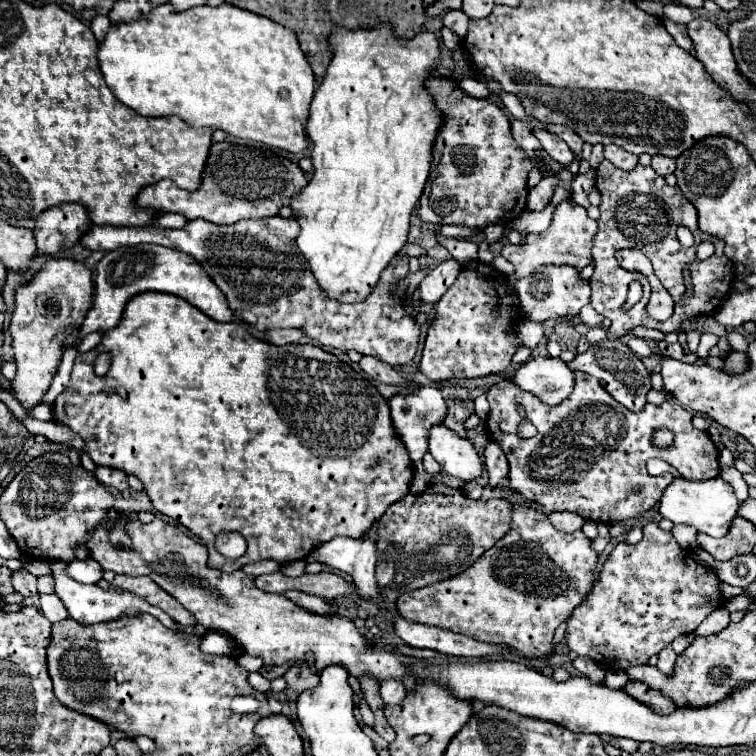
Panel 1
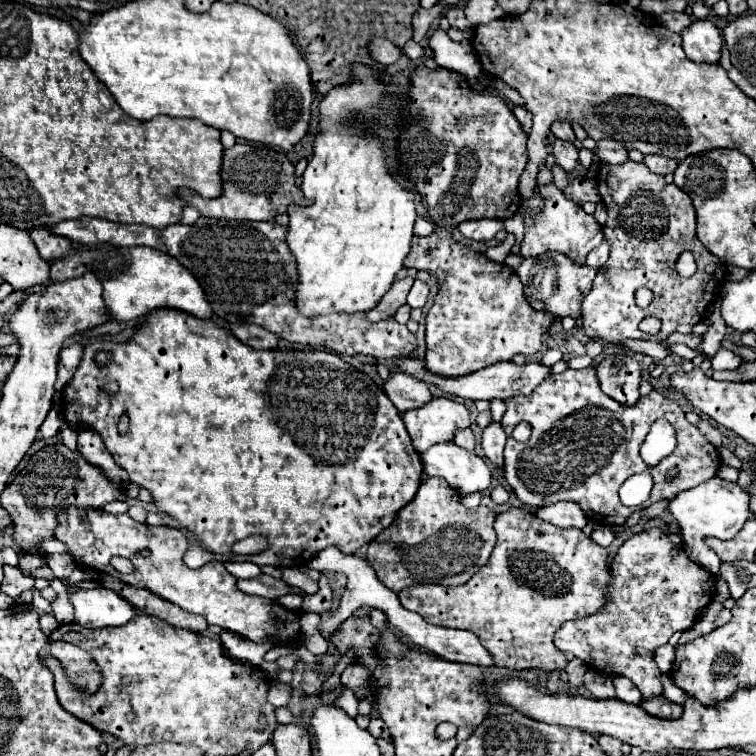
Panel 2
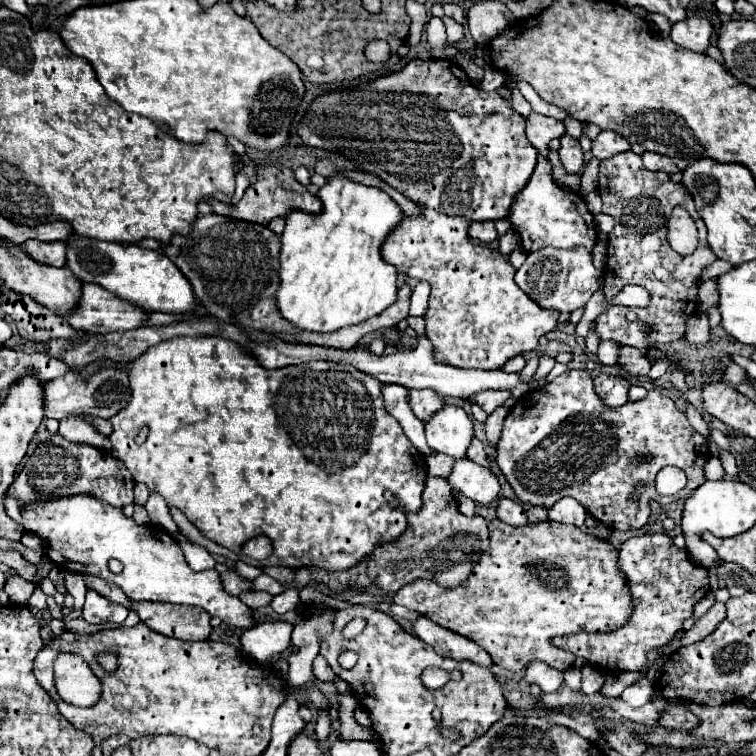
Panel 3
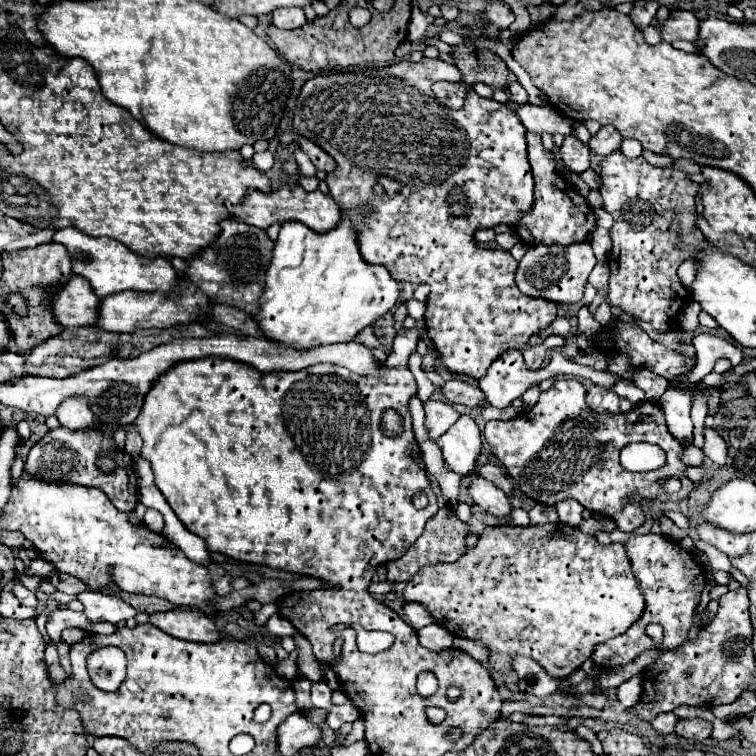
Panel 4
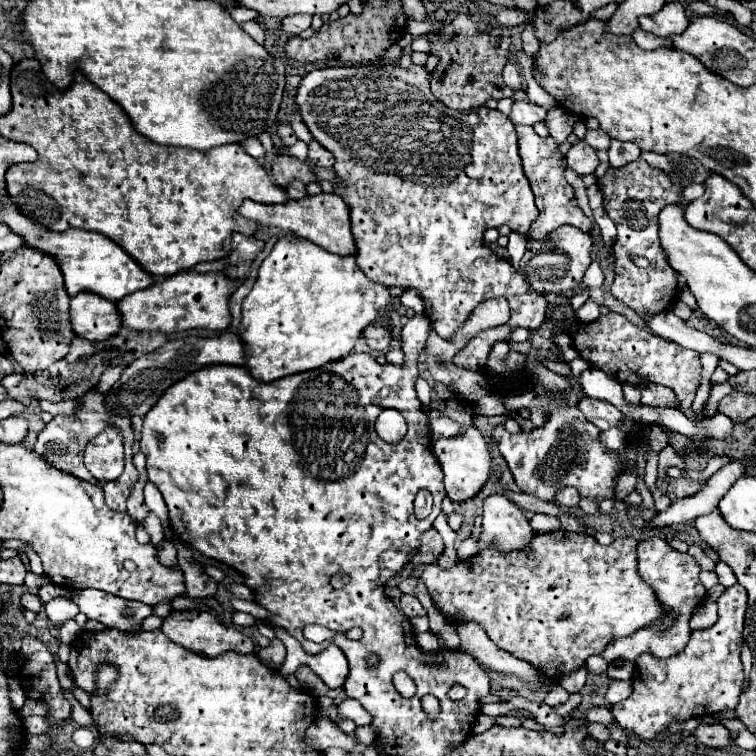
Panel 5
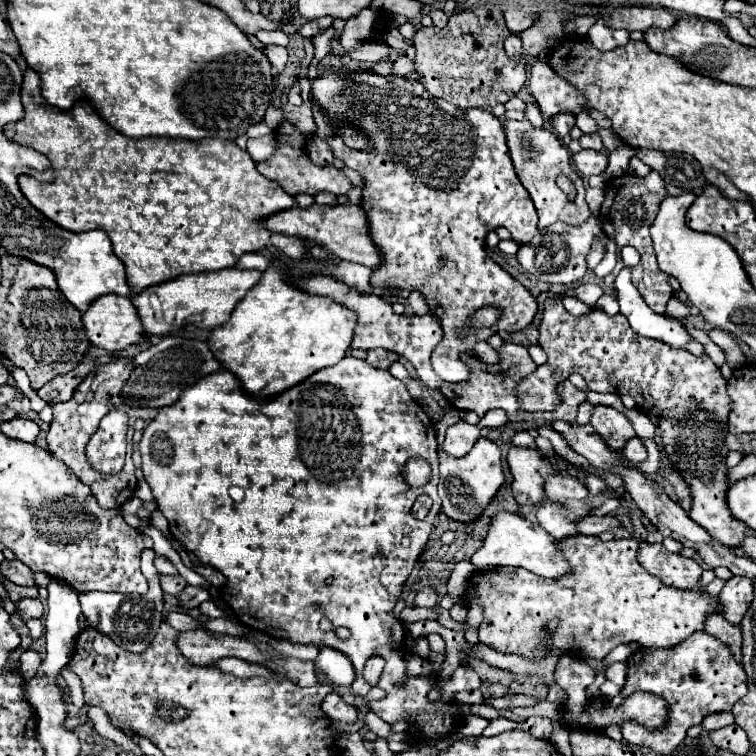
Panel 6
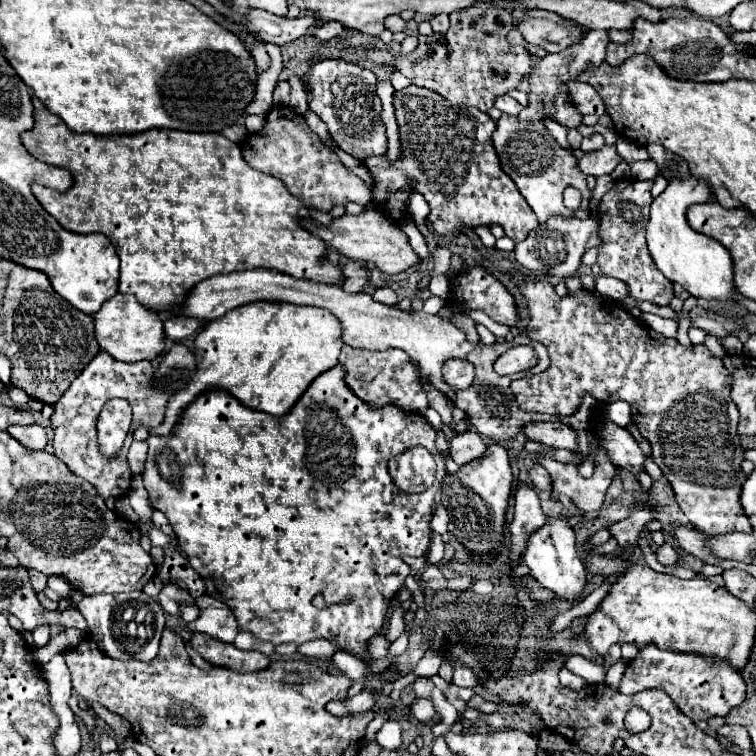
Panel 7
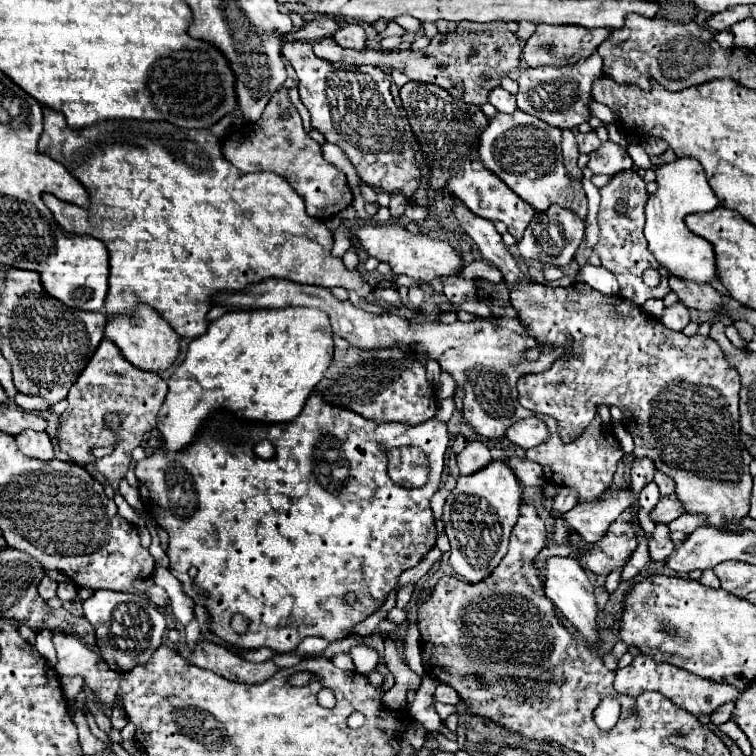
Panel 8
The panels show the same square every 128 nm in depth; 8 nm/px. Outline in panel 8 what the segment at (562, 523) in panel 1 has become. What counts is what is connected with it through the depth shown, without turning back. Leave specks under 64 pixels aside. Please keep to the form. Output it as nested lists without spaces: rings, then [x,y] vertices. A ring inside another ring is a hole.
[[[504,458],[508,462],[508,466],[514,470],[514,474],[518,476],[518,480],[524,484],[524,486],[536,486],[536,488],[542,488],[544,486],[544,474],[542,474],[542,466],[532,462],[532,460],[526,460],[526,458]]]

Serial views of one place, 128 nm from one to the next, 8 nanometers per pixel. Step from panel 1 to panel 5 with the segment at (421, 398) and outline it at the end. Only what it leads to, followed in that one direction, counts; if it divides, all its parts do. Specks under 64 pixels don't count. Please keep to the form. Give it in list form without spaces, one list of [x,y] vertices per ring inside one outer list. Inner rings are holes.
[[[464,406],[460,412],[456,412],[454,420],[460,424],[460,434],[432,442],[432,454],[438,458],[438,462],[442,466],[446,494],[454,502],[460,502],[460,500],[468,500],[468,498],[476,496],[480,492],[482,484],[488,480],[490,452],[488,452],[488,444],[486,444],[484,436],[480,434],[480,430],[472,422],[472,410],[468,406]]]

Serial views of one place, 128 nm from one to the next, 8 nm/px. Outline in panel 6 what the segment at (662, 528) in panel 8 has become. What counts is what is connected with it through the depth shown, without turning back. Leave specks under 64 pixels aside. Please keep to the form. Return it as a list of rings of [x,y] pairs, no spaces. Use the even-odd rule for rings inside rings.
[[[642,542],[638,550],[640,566],[656,576],[662,584],[678,590],[702,590],[702,566],[694,558],[668,552],[660,542]]]

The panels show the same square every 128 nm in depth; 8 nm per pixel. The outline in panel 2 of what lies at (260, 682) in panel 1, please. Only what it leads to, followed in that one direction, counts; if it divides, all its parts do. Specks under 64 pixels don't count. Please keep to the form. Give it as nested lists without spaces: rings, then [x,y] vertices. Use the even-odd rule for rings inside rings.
[[[272,682],[268,688],[268,702],[272,706],[286,706],[290,700],[290,692],[292,692],[290,686],[280,684],[280,682]]]

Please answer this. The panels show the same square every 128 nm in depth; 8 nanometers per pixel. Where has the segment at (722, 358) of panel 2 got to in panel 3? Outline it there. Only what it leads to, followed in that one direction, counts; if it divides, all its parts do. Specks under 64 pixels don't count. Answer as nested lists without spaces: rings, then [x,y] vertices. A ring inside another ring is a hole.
[[[732,360],[729,363],[724,375],[725,380],[732,385],[744,382],[748,377],[746,371]]]

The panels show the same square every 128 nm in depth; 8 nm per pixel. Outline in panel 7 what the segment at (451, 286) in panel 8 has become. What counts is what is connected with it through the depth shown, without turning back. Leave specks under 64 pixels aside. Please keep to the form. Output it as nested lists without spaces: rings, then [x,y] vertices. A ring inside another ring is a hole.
[[[364,208],[356,216],[344,214],[340,218],[334,218],[330,226],[318,226],[308,220],[302,220],[300,226],[304,226],[308,232],[314,232],[314,236],[322,238],[330,248],[334,248],[348,260],[362,262],[362,264],[374,262],[376,268],[380,268],[384,274],[398,274],[418,262],[418,256],[408,244],[406,234],[398,226],[390,224],[376,208]]]

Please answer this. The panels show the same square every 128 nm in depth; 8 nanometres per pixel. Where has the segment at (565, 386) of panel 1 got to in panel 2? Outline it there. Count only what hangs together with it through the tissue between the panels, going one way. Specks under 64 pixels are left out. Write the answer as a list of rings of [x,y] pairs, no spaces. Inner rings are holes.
[[[406,358],[404,362],[400,362],[400,370],[410,374],[410,376],[416,376],[428,384],[436,384],[440,390],[448,392],[448,394],[454,394],[454,396],[462,396],[462,398],[472,398],[472,400],[494,400],[494,398],[500,398],[500,400],[506,400],[506,398],[512,398],[512,396],[520,396],[520,394],[530,394],[536,386],[540,386],[552,372],[548,366],[544,364],[514,364],[514,362],[498,362],[498,364],[492,364],[490,368],[482,368],[482,372],[474,372],[470,376],[460,376],[460,378],[444,378],[444,376],[434,376],[430,372],[426,372],[424,364],[418,362],[418,360],[412,360],[412,358]]]

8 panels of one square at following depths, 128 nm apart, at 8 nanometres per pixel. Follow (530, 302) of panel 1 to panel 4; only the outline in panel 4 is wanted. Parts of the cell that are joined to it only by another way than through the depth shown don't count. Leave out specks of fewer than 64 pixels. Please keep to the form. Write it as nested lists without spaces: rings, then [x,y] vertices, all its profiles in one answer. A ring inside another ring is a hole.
[[[588,242],[570,244],[566,248],[540,244],[534,248],[528,248],[526,256],[520,260],[520,266],[516,270],[516,284],[520,292],[524,292],[526,296],[546,298],[554,304],[576,304],[582,300],[584,286],[594,266],[596,266],[596,256]]]

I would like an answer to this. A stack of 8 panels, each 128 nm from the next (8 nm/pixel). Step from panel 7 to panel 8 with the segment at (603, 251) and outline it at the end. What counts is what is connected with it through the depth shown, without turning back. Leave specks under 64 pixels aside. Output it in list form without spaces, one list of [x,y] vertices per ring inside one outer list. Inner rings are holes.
[[[632,170],[620,172],[616,176],[612,176],[612,180],[600,188],[602,194],[602,202],[600,202],[600,212],[598,212],[598,222],[600,222],[600,242],[594,248],[594,252],[600,256],[602,266],[606,270],[610,270],[620,284],[620,296],[642,306],[646,300],[650,298],[664,298],[670,292],[668,286],[668,272],[666,268],[662,268],[652,252],[646,246],[646,238],[644,238],[644,206],[648,200],[648,192],[646,192],[646,182],[642,176],[638,176]],[[648,268],[656,268],[660,272],[660,284],[656,288],[650,288],[644,284],[642,274]]]

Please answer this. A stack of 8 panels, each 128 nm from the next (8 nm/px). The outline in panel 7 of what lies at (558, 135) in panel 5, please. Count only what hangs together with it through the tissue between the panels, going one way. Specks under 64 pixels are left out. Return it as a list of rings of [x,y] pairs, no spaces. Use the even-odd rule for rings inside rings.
[[[588,30],[578,44],[572,44],[572,46],[568,46],[566,50],[562,50],[558,54],[548,54],[546,58],[538,60],[534,64],[534,68],[532,68],[530,78],[528,78],[528,82],[530,82],[530,92],[528,92],[530,106],[522,108],[518,118],[522,118],[522,120],[540,120],[542,116],[548,116],[548,118],[556,120],[558,124],[562,124],[564,128],[580,126],[582,114],[568,100],[566,82],[576,80],[576,74],[580,70],[586,70],[588,64],[598,66],[604,60],[604,56],[606,56],[608,42],[610,42],[610,36],[608,36],[606,30]]]

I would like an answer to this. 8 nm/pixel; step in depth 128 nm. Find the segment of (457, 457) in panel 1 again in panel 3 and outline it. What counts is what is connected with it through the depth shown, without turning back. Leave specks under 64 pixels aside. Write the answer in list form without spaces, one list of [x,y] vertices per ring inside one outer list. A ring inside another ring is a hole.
[[[468,458],[454,460],[452,472],[448,476],[448,484],[456,492],[472,498],[478,504],[494,502],[500,492],[498,478],[488,468],[482,468],[474,460],[470,462]]]

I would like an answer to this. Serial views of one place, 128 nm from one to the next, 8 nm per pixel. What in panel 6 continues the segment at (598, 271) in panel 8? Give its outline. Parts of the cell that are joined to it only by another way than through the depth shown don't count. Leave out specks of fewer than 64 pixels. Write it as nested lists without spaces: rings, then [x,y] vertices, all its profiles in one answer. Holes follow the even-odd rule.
[[[624,268],[616,278],[616,294],[620,300],[620,312],[628,318],[634,332],[646,338],[662,340],[672,348],[686,348],[690,340],[690,332],[686,324],[676,318],[666,318],[664,314],[656,314],[646,306],[640,292],[630,282],[630,268]]]

